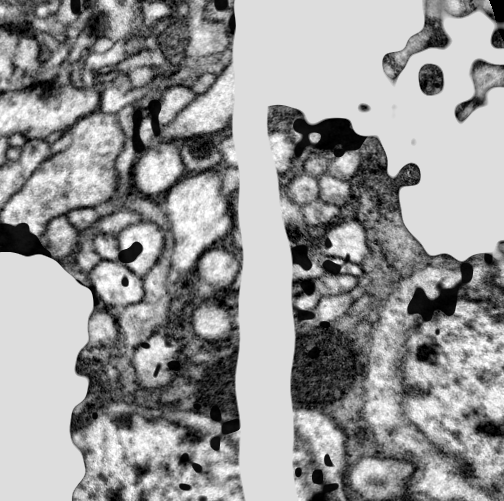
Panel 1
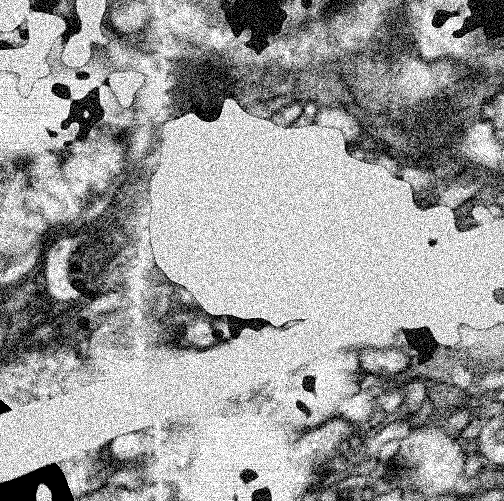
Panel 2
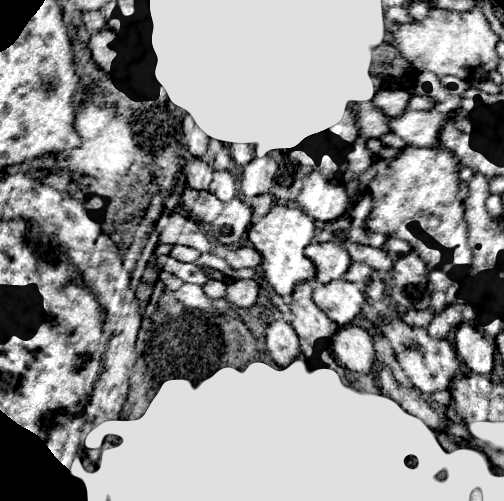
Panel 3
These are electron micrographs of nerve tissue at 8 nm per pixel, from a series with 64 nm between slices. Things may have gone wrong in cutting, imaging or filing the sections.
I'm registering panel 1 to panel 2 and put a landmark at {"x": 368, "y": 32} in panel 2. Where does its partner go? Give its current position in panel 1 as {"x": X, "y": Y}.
{"x": 432, "y": 268}

